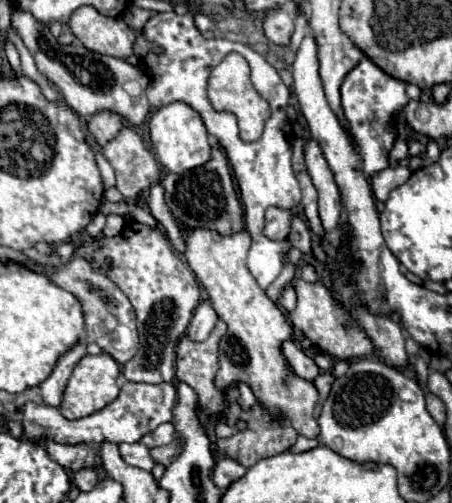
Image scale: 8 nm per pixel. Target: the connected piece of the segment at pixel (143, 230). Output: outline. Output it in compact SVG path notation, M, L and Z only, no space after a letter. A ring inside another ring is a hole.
M129 222L125 230L115 238L101 238L93 240L89 244L83 244L75 250L75 256L85 256L95 260L95 268L111 276L111 280L129 296L135 312L137 312L137 328L139 328L139 352L123 364L123 376L129 382L145 382L145 384L161 384L161 382L173 382L175 380L175 350L177 340L183 336L183 332L189 326L189 320L193 316L193 310L199 304L199 286L189 270L189 266L171 250L169 240L161 230L153 230L139 222ZM105 258L113 260L113 268L109 270L105 264Z

